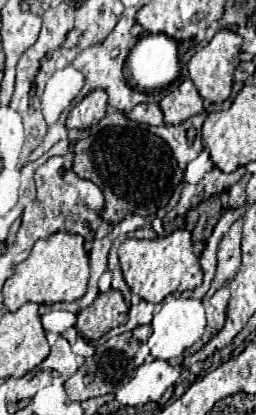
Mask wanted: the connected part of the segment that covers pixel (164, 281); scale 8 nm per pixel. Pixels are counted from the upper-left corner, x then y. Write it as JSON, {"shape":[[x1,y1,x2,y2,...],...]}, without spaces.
{"shape":[[177,229,159,239,125,239,119,245,119,261,131,293,149,303,159,303,179,289,191,291,203,281,203,269,199,265,199,257,193,253,193,241,187,229]]}

